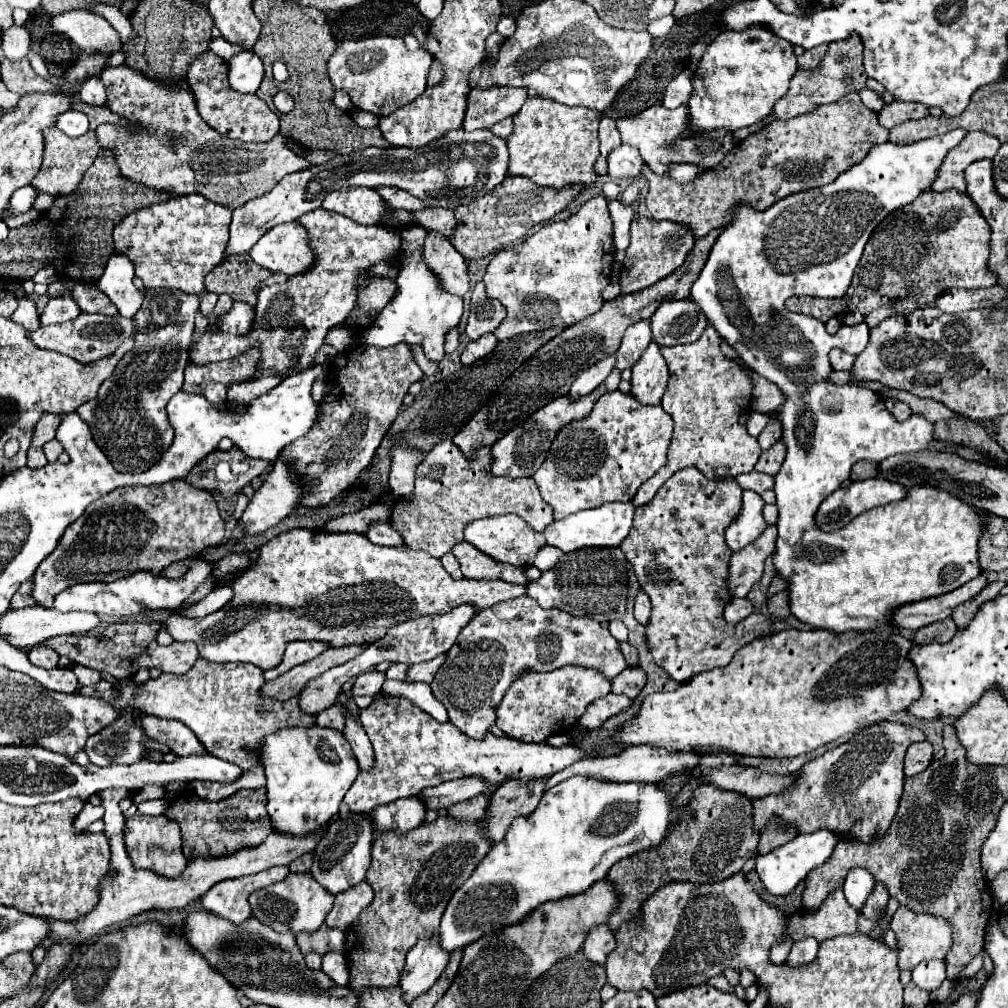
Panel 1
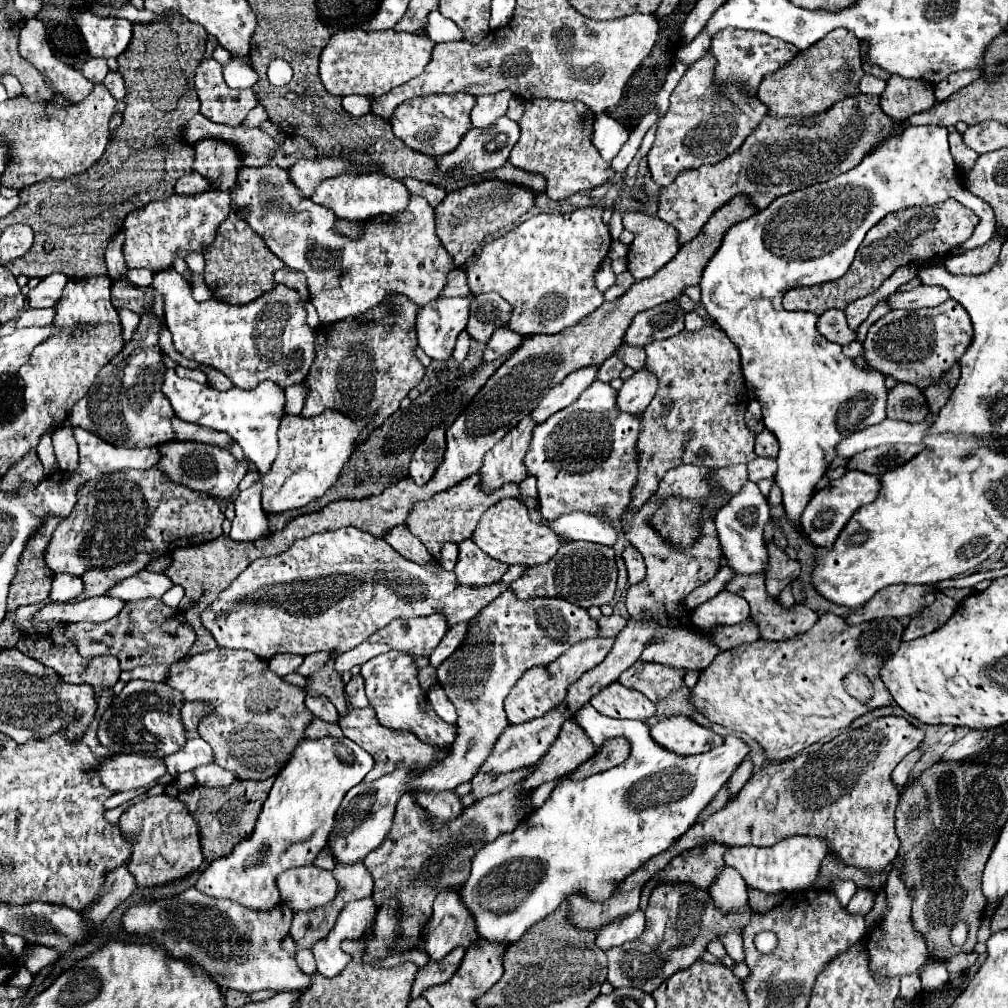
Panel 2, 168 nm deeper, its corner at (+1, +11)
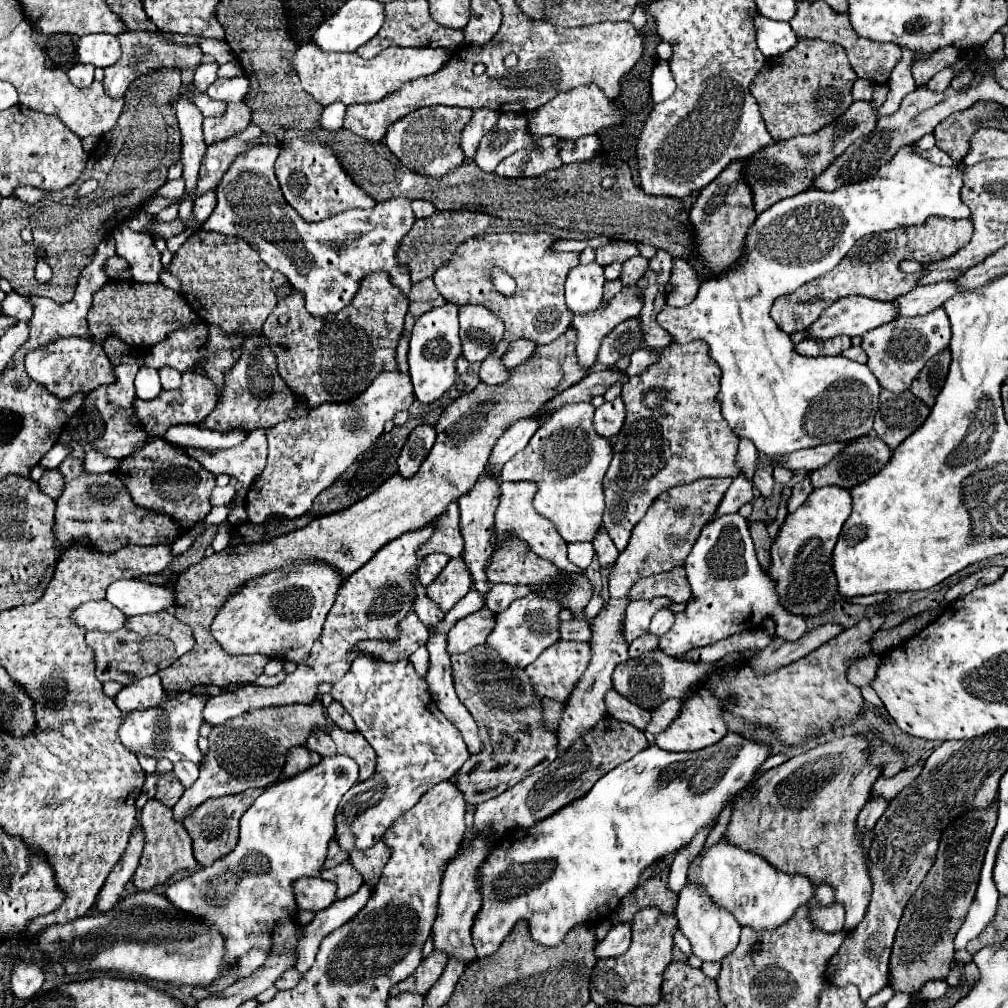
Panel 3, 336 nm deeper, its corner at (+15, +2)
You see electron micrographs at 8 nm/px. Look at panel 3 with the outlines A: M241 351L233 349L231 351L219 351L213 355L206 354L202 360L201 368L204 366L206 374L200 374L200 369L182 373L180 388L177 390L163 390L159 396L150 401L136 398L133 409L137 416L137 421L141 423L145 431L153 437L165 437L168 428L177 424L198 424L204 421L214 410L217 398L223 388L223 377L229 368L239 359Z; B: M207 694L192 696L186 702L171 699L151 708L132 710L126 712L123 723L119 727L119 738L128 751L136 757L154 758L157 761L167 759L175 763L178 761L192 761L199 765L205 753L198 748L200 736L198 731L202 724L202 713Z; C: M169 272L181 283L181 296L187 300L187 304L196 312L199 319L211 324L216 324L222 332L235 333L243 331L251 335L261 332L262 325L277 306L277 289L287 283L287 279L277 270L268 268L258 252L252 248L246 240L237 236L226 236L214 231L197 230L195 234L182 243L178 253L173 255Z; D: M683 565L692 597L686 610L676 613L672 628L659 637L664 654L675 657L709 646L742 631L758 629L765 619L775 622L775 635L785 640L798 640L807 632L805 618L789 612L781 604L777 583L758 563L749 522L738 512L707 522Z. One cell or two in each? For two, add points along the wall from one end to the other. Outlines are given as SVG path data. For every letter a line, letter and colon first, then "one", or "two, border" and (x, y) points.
A: one
B: one
C: one
D: one

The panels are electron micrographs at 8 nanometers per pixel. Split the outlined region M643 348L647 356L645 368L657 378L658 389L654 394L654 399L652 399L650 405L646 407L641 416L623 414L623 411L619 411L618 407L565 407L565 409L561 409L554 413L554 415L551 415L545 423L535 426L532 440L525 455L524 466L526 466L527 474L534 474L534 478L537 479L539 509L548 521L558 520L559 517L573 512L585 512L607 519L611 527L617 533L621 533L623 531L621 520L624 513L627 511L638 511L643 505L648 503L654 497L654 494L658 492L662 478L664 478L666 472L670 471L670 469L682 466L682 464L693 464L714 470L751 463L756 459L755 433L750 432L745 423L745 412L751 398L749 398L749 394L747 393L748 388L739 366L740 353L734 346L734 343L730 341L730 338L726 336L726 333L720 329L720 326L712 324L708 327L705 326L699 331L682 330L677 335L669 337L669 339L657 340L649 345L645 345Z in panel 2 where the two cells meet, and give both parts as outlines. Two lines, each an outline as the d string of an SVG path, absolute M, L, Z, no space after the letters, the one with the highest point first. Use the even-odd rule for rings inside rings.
M712 324L699 331L682 330L669 339L657 340L643 348L647 356L645 368L657 378L658 389L639 421L637 480L630 488L629 512L638 511L654 497L662 478L670 469L693 464L714 470L751 463L757 457L755 433L750 432L745 423L745 412L751 398L739 366L740 353L720 326Z
M565 407L565 409L551 415L545 423L535 426L532 440L525 455L524 466L526 466L527 474L534 474L534 478L537 479L539 509L548 521L558 520L559 517L573 512L585 512L607 519L607 522L610 522L611 527L617 533L623 531L621 520L624 513L628 511L627 507L630 504L630 488L634 487L637 480L638 456L636 442L639 434L639 421L641 421L641 416L623 414L623 411L619 411L618 407Z

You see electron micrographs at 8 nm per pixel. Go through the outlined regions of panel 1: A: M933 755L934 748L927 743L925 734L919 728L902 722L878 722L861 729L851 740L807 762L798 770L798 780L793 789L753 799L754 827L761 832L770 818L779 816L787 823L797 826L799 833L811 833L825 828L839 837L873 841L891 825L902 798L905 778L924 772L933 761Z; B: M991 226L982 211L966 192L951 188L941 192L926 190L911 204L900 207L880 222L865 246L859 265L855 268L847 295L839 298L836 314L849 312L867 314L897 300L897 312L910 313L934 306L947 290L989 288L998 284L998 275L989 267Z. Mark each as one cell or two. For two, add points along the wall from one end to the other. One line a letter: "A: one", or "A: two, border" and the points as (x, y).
A: two, border (925, 741), (913, 743), (905, 751), (903, 757), (905, 777)
B: one

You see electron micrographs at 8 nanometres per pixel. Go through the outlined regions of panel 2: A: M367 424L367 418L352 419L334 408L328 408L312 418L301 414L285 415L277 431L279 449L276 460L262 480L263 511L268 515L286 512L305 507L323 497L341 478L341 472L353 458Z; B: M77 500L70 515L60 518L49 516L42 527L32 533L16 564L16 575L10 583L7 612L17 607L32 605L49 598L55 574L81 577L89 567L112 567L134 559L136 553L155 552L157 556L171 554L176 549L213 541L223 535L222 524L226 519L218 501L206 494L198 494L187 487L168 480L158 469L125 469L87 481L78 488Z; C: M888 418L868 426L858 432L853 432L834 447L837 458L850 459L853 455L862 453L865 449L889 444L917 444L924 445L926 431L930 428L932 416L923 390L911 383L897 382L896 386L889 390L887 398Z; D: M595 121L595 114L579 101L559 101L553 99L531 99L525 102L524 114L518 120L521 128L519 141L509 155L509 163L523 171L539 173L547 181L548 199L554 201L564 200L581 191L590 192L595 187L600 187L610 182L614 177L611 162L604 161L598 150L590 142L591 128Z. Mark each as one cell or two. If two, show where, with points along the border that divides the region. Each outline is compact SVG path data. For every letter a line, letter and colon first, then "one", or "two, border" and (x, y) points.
A: one
B: two, border (61, 518), (53, 529), (44, 552), (45, 565), (54, 574)
C: two, border (888, 418), (905, 420), (907, 422), (929, 420)
D: one

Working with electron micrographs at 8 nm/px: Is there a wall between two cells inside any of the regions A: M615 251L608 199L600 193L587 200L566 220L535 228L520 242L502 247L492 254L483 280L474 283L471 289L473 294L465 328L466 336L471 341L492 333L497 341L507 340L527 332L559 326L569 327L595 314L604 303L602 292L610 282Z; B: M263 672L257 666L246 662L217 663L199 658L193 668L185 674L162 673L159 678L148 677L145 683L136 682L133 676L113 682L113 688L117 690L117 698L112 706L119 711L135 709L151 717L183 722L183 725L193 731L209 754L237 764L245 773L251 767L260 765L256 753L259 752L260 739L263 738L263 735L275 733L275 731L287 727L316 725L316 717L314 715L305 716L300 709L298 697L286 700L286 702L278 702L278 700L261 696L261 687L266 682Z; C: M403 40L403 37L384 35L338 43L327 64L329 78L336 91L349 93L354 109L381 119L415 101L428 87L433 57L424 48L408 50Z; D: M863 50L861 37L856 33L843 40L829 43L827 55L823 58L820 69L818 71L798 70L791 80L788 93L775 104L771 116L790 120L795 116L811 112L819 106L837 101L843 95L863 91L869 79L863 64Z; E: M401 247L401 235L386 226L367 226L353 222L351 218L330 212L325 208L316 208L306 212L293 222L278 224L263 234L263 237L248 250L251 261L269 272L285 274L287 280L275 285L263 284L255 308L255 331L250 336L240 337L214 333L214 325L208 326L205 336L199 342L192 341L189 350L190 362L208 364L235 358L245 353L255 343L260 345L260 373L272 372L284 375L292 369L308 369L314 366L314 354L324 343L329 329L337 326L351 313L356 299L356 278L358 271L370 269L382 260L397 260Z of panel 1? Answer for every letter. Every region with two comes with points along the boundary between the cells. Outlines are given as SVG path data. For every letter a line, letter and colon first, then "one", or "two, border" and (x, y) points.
A: two, border (482, 280), (485, 291), (491, 297), (498, 299), (505, 309), (504, 318), (492, 333)
B: one
C: one
D: one
E: two, border (295, 221), (306, 232), (312, 258), (307, 269), (288, 277)

